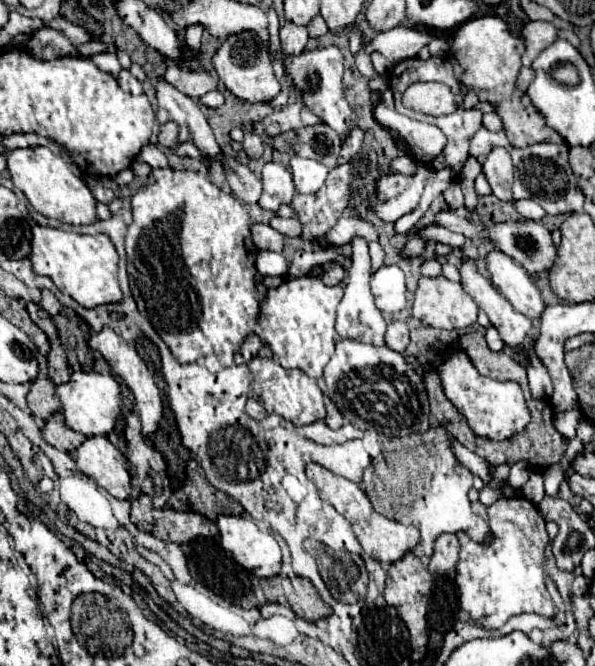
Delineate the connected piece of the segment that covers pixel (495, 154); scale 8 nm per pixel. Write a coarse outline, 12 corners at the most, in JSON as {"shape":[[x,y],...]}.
{"shape":[[492,149],[483,174],[499,200],[511,200],[513,163]]}

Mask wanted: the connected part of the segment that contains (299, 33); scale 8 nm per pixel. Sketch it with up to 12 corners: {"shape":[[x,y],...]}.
{"shape":[[293,22],[281,26],[283,54],[301,54],[307,28]]}

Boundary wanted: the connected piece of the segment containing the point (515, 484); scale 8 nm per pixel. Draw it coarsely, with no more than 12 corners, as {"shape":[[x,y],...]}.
{"shape":[[517,462],[509,472],[509,486],[521,488],[529,480],[529,466]]}

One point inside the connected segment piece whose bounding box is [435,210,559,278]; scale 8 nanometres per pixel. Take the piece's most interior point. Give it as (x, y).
(528, 242)

